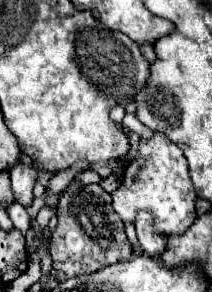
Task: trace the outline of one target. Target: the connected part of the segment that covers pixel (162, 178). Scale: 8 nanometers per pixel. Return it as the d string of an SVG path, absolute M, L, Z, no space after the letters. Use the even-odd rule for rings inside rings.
M154 132L152 140L140 142L136 160L132 160L126 168L120 188L112 192L112 206L122 222L134 222L136 210L146 208L154 214L156 230L162 236L182 234L186 228L192 226L192 222L196 220L194 200L196 192L190 182L188 164L182 150L176 144L170 144L170 140L166 140L166 136L160 136L158 132ZM130 172L134 172L134 178L130 178Z

